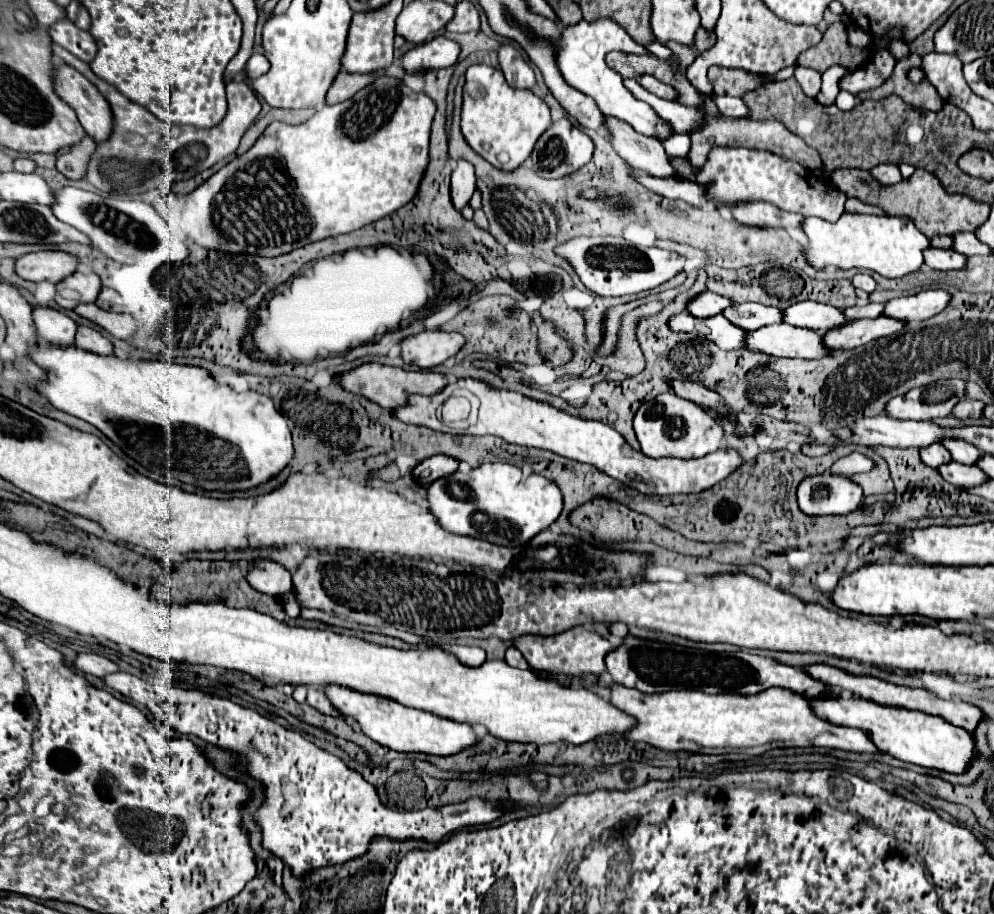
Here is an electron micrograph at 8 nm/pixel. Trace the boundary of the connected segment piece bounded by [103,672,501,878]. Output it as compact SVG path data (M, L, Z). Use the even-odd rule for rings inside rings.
M115 672L105 676L105 684L121 692L123 696L145 704L157 720L161 720L167 728L177 730L179 734L195 734L203 738L209 744L229 748L237 754L241 754L241 770L249 772L253 778L259 778L265 784L267 790L267 806L257 812L257 822L263 828L263 848L271 850L275 856L279 856L299 878L311 868L327 866L327 864L343 864L351 858L357 858L367 852L367 846L373 836L391 836L397 840L405 838L425 838L427 842L439 842L445 834L455 832L469 824L489 824L495 818L501 816L501 810L495 808L495 804L489 804L479 798L469 798L461 804L449 804L441 808L425 808L425 810L391 810L387 808L379 796L377 790L357 772L351 770L339 756L329 754L323 748L317 748L313 742L305 740L299 732L283 728L281 724L263 718L251 708L243 708L223 696L209 694L203 690L179 690L175 686L139 686L135 690L135 678L127 672Z

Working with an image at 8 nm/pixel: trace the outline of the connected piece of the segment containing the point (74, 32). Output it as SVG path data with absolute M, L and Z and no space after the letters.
M63 18L59 22L55 22L49 28L49 36L53 42L61 44L63 48L67 48L69 52L73 52L77 58L81 58L83 62L91 62L97 54L97 44L93 40L93 36L81 28L77 28L69 18Z

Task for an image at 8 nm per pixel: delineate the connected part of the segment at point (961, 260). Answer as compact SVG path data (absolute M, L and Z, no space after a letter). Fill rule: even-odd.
M931 246L925 250L925 264L935 270L957 270L965 266L965 256L955 250Z

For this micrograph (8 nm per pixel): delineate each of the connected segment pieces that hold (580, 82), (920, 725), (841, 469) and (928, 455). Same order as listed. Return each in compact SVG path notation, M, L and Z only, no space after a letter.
M597 20L597 22L577 22L562 28L561 37L558 40L559 50L557 50L557 68L561 72L561 76L565 78L565 82L569 82L575 90L581 90L583 94L591 96L599 110L603 114L615 116L625 120L627 124L631 124L637 132L647 134L647 136L657 136L657 138L665 138L669 136L673 130L669 124L663 124L663 120L659 120L653 112L653 108L647 108L647 104L643 104L641 100L631 100L631 92L623 86L621 76L611 70L605 64L605 56L611 50L621 50L621 52L633 52L633 54L651 54L649 50L645 50L645 46L639 46L617 22L613 20Z
M837 694L837 700L813 700L813 712L817 712L817 716L821 716L823 720L829 720L831 724L861 728L881 752L925 768L963 772L975 756L973 736L969 732L945 722L939 716L931 716L925 712L909 712L907 708L887 708L873 700L855 696L845 698L841 694Z
M851 452L851 454L843 456L843 458L839 458L831 466L831 472L845 474L845 476L853 476L857 472L869 472L873 466L875 466L875 462L869 456L865 456L861 452Z
M931 444L921 450L921 460L931 468L939 468L941 464L951 462L951 456L949 456L949 452L945 452L943 444Z

